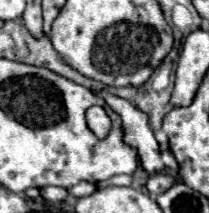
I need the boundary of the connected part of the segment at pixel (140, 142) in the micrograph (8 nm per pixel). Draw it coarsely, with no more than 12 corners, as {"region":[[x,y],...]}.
{"region":[[106,90],[100,96],[122,118],[122,140],[150,174],[178,172],[160,150],[146,112]]}

